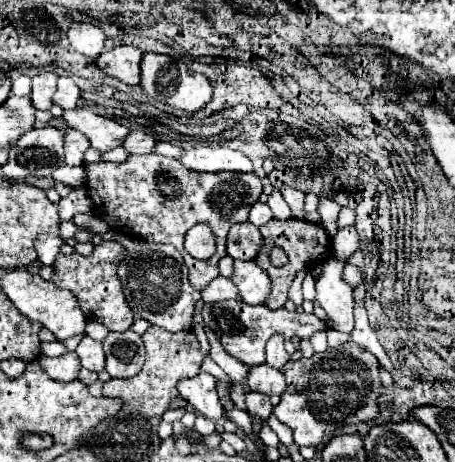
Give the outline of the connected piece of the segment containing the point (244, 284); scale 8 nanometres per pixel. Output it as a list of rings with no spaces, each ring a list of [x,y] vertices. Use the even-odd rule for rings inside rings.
[[[234,262],[234,284],[246,304],[266,304],[270,296],[270,276],[254,262]]]

